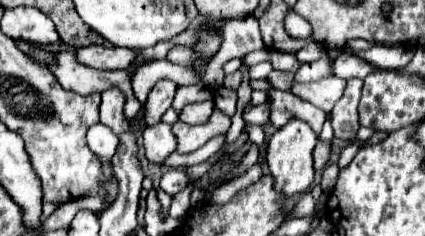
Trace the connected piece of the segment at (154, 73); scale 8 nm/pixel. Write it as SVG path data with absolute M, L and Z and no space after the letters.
M150 60L144 66L136 68L136 72L132 76L132 90L138 96L140 104L146 102L148 92L152 90L156 80L160 80L160 78L172 78L178 86L200 82L200 78L196 80L194 74L188 74L188 68L184 68L184 66L172 64L168 60Z

